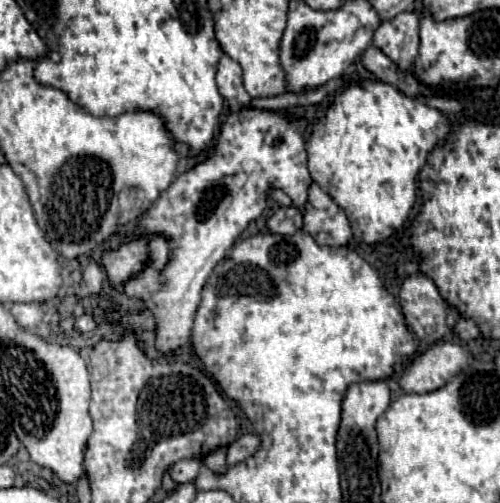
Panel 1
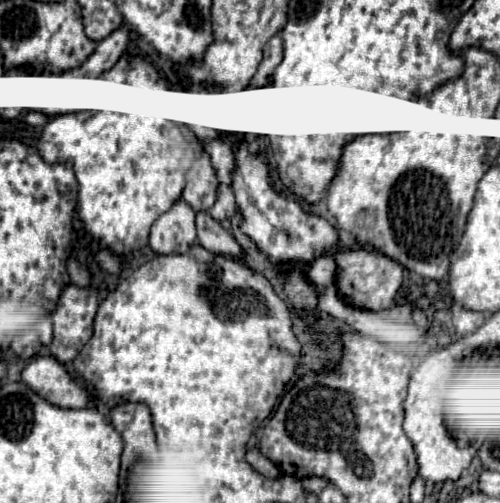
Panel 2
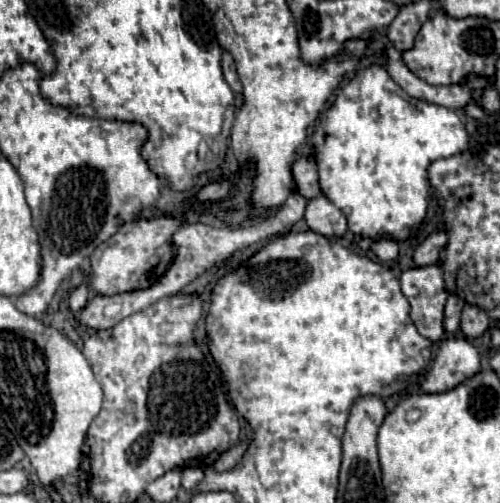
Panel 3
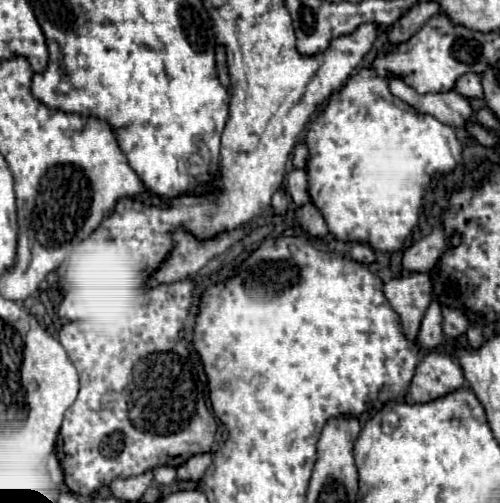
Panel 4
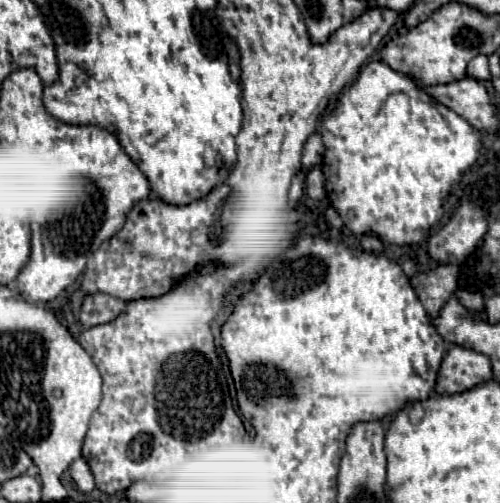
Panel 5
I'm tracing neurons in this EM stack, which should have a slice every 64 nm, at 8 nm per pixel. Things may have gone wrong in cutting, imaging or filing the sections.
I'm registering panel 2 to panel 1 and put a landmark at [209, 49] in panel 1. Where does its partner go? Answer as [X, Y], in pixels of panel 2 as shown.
[292, 29]

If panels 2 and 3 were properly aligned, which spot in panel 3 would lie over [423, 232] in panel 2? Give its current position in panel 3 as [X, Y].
[75, 222]

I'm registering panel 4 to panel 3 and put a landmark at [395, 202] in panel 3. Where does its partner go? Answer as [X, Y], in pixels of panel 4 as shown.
[380, 209]

